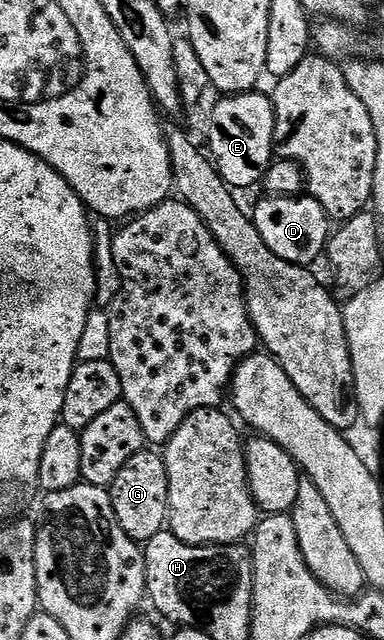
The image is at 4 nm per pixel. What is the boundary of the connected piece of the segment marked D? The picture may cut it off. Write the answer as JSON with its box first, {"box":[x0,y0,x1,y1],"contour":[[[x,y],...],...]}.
{"box":[251,195,331,265],"contour":[[[274,195],[264,197],[257,203],[257,208],[251,211],[251,218],[259,236],[263,237],[267,248],[283,261],[302,265],[313,265],[313,262],[324,256],[331,234],[330,216],[325,214],[323,205],[312,197],[296,195]]]}

